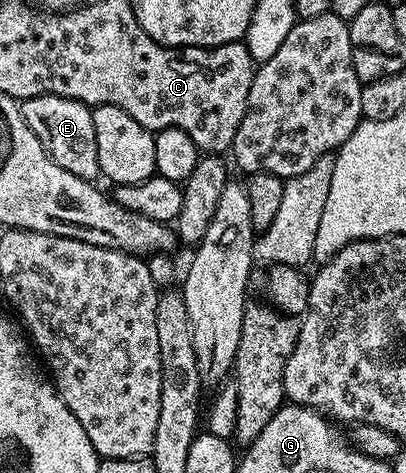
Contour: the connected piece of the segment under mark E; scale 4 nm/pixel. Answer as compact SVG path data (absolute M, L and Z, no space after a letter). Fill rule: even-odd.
M39 95L20 102L20 107L27 127L31 127L41 146L55 163L59 163L59 167L63 167L63 171L71 171L71 175L79 175L84 181L93 181L100 174L95 119L90 106L59 95Z

